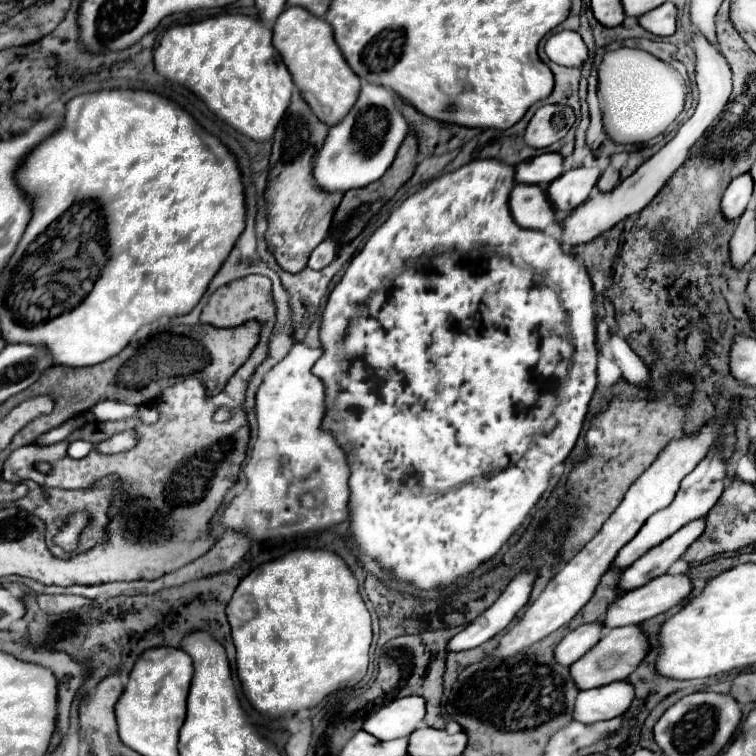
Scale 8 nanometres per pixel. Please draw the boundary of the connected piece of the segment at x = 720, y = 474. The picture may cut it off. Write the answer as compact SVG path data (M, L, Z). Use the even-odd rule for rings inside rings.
M715 448L709 452L709 456L705 460L701 460L697 464L697 468L681 482L681 488L675 496L675 500L671 502L671 506L667 506L665 510L659 510L657 514L653 514L645 526L637 532L637 536L627 542L619 554L615 556L611 568L627 568L631 566L639 556L643 556L647 550L651 550L653 546L657 546L659 542L663 542L665 538L673 536L681 526L685 526L687 522L691 520L697 520L697 518L703 518L705 512L709 512L709 508L713 508L713 504L719 500L721 492L723 492L723 486L725 486L725 458L721 456L721 452L717 452Z

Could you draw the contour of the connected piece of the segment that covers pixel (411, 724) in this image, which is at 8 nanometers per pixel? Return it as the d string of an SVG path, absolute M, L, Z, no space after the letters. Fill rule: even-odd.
M421 696L397 698L391 704L379 708L363 722L363 730L375 738L387 742L393 738L409 736L409 732L423 726L425 700Z

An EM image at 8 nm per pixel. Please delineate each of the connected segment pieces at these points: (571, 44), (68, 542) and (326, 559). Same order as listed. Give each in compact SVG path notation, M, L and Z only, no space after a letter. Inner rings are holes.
M573 30L553 34L545 42L545 54L551 62L567 68L581 68L587 60L587 46L581 36Z
M75 514L75 518L71 518L71 522L54 537L54 542L67 552L73 553L77 548L83 526L85 526L85 514Z
M297 548L253 568L227 604L227 618L237 648L237 676L247 700L267 716L283 716L319 704L339 688L357 684L369 664L371 616L347 562L325 548Z

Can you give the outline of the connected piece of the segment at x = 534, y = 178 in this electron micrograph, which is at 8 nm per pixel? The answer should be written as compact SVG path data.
M547 152L541 156L529 158L525 162L519 162L515 166L515 182L545 186L549 180L555 180L555 176L561 176L561 172L565 172L563 158L559 154Z

